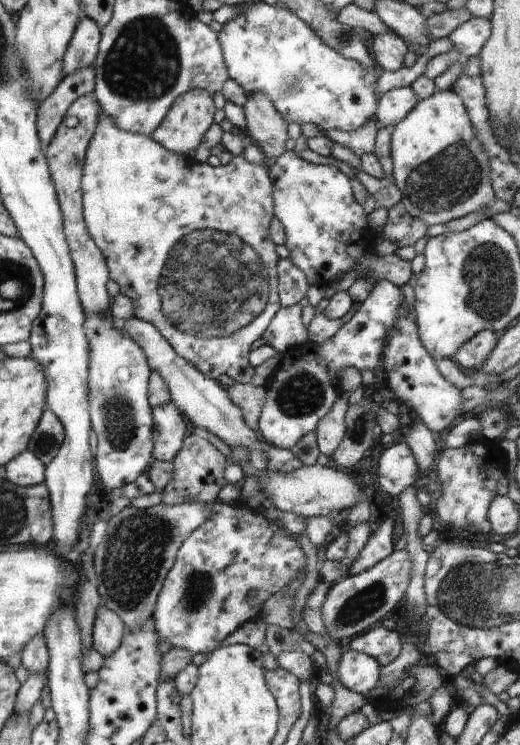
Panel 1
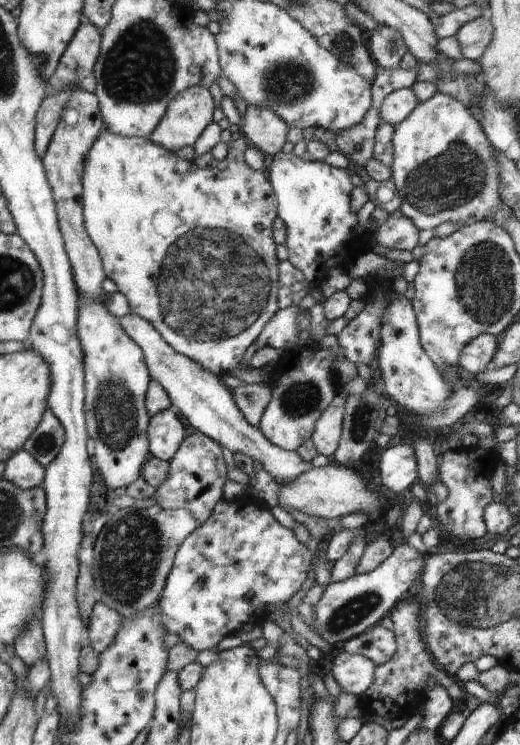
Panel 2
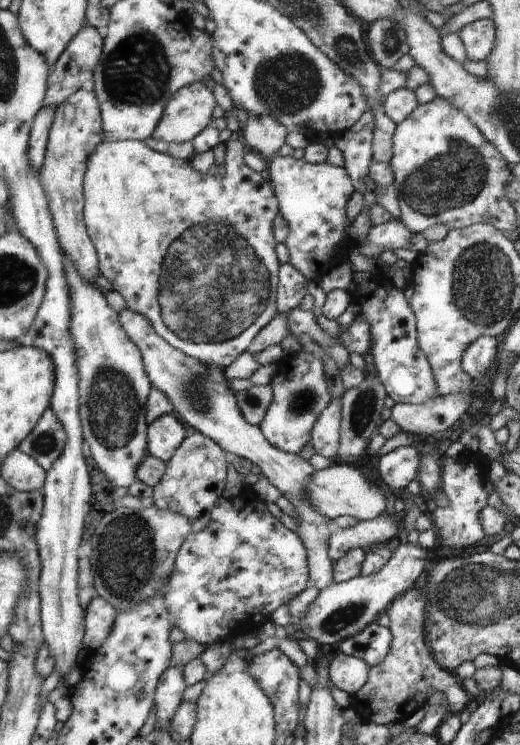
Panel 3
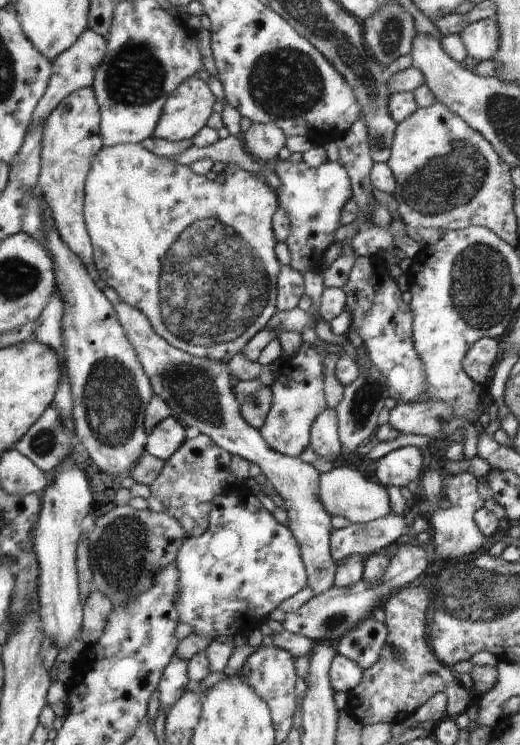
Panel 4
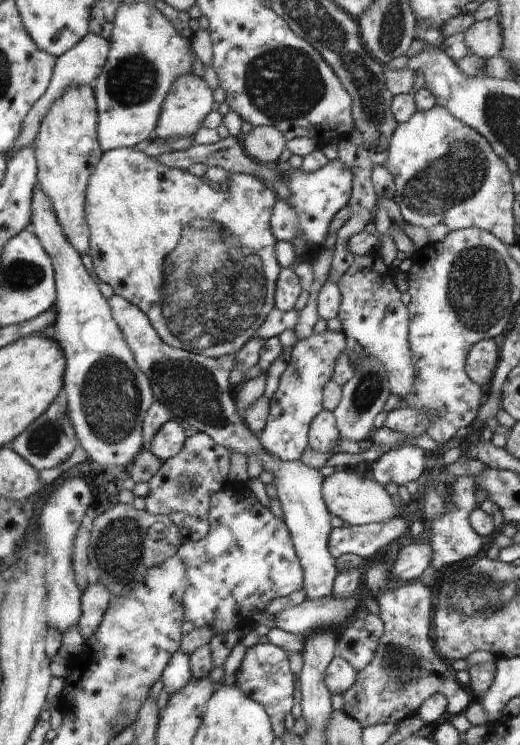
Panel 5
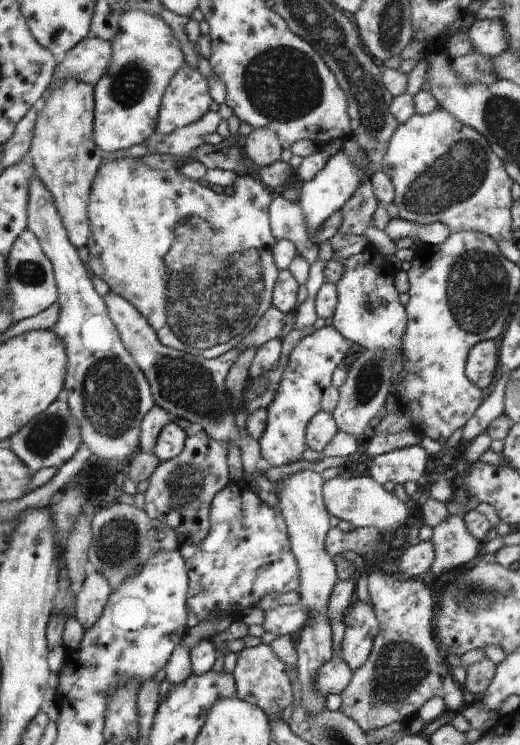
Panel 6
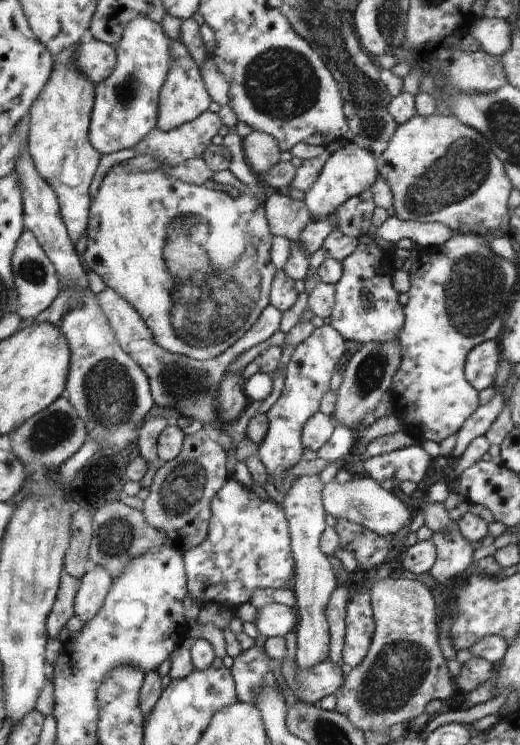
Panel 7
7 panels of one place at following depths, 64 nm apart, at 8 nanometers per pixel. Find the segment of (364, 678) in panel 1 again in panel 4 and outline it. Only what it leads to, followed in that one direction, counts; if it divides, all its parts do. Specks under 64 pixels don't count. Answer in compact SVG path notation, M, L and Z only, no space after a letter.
M336 652L329 671L331 688L336 693L350 693L360 685L363 675L364 672L360 664Z

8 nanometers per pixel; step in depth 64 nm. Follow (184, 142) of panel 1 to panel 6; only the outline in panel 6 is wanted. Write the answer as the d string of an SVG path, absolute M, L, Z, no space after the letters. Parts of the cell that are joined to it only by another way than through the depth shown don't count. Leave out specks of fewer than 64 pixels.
M184 62L162 96L155 132L170 134L176 128L198 122L210 111L212 101L207 79Z

